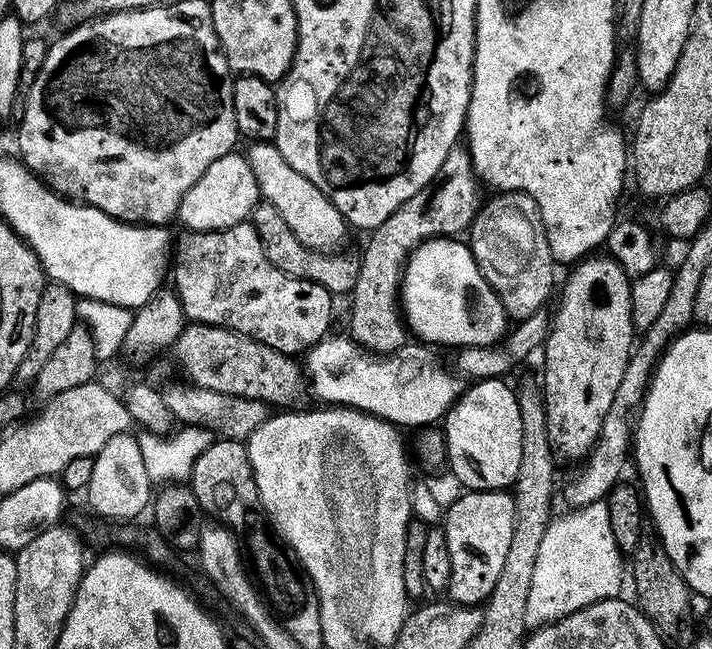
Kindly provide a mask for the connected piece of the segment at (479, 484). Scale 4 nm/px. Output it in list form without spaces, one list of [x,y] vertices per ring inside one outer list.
[[[477,379],[471,386],[465,387],[462,395],[448,410],[442,421],[444,441],[448,447],[447,467],[465,485],[468,490],[504,490],[515,485],[518,474],[518,462],[522,462],[522,418],[520,402],[515,391],[504,385],[503,379]]]

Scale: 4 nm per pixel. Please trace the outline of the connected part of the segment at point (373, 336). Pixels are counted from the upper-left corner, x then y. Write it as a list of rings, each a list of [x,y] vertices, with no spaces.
[[[457,146],[446,154],[446,162],[442,162],[438,174],[434,174],[427,186],[418,190],[414,198],[402,202],[402,206],[382,222],[382,226],[371,229],[369,236],[372,237],[364,248],[364,256],[359,257],[358,282],[350,293],[352,317],[348,320],[347,329],[350,339],[365,352],[388,356],[409,343],[410,332],[402,315],[398,291],[404,265],[412,251],[425,240],[456,238],[467,233],[482,203],[480,191],[482,188],[476,179],[467,147]]]

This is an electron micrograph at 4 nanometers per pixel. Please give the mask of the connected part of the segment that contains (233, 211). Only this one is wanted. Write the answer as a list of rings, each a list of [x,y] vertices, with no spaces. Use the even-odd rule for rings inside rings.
[[[233,150],[227,152],[218,162],[210,162],[206,174],[186,190],[180,203],[178,220],[190,232],[213,232],[230,226],[245,223],[251,217],[252,211],[260,203],[262,197],[260,187],[254,178],[254,170],[250,166],[247,155]]]

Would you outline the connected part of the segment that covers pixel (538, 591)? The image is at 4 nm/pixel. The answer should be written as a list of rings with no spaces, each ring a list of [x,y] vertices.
[[[607,499],[588,503],[584,507],[571,509],[567,516],[553,517],[538,546],[538,555],[534,562],[533,581],[526,602],[525,624],[535,630],[546,623],[560,620],[566,614],[584,609],[596,601],[615,599],[621,592],[622,553],[614,542],[613,530],[610,529],[610,512]]]

